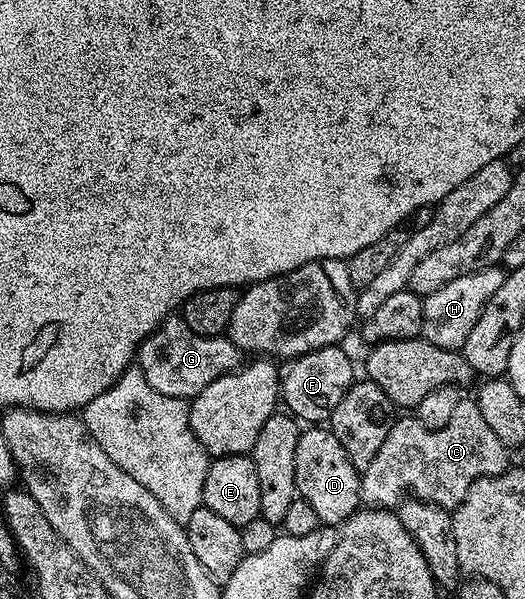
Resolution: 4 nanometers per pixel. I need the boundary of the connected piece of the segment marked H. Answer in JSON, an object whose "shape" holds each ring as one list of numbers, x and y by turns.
{"shape":[[499,265,482,267,480,271,457,277,457,281,449,281,449,285,441,285,441,289,426,296,423,299,422,338,450,351,462,348,465,337,469,337,473,325,477,325,477,317,481,317,484,303,501,289,504,274,504,268]]}

